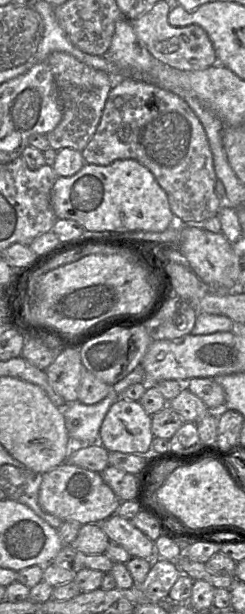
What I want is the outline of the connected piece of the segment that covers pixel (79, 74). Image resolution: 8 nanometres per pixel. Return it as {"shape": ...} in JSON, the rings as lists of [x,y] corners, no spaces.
{"shape":[[[53,52],[47,59],[52,71],[63,108],[59,124],[46,134],[50,147],[56,151],[63,148],[84,150],[94,135],[115,82],[107,72],[97,70],[65,52]]]}

